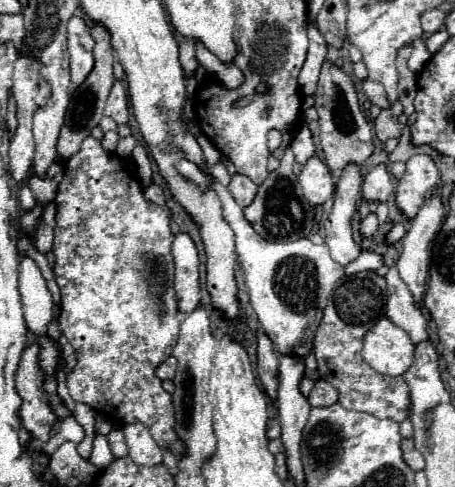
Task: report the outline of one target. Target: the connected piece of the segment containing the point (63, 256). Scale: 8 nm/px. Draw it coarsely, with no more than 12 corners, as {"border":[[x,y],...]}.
{"border":[[88,136],[55,199],[76,402],[178,458],[170,214]]}

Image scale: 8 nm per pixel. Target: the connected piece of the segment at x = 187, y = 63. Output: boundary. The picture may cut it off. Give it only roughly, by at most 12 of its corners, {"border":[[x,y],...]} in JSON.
{"border":[[192,42],[180,44],[180,62],[186,76],[198,68]]}

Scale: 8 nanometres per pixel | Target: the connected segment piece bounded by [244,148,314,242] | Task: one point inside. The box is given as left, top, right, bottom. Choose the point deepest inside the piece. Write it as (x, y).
(278, 204)

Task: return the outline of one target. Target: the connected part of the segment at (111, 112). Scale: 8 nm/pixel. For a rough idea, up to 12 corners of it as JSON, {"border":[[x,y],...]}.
{"border":[[114,82],[104,114],[116,124],[128,122],[128,98]]}

